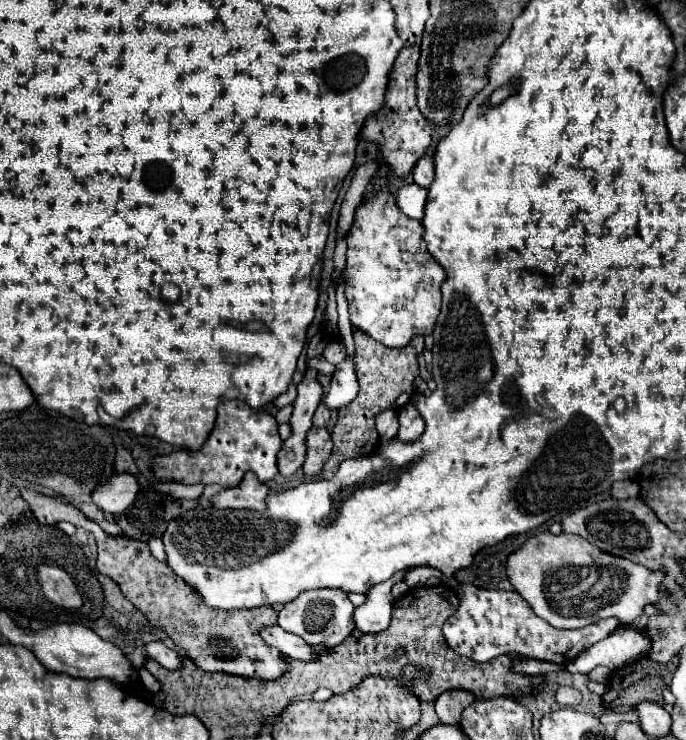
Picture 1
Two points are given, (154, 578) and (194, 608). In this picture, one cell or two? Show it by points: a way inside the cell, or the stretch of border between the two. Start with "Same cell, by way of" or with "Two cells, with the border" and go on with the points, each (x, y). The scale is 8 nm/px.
Same cell, by way of (182, 600)

